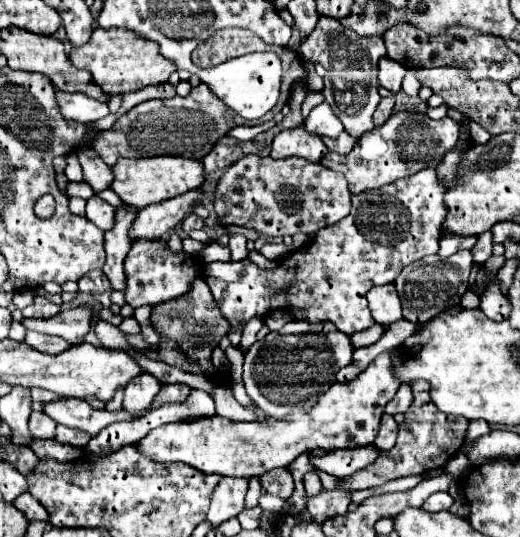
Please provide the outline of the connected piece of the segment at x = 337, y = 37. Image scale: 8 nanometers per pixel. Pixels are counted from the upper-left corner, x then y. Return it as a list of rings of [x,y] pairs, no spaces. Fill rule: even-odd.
[[[321,17],[313,33],[301,43],[299,49],[299,57],[303,61],[321,63],[327,71],[333,73],[333,77],[323,77],[325,87],[321,93],[325,95],[329,107],[333,107],[333,113],[341,119],[343,129],[355,139],[375,127],[373,111],[381,99],[381,95],[377,93],[377,63],[381,55],[387,53],[381,37],[371,37],[371,43],[367,43],[365,39],[365,45],[359,45],[357,41],[359,37],[355,37],[355,33],[345,29],[339,21]]]

